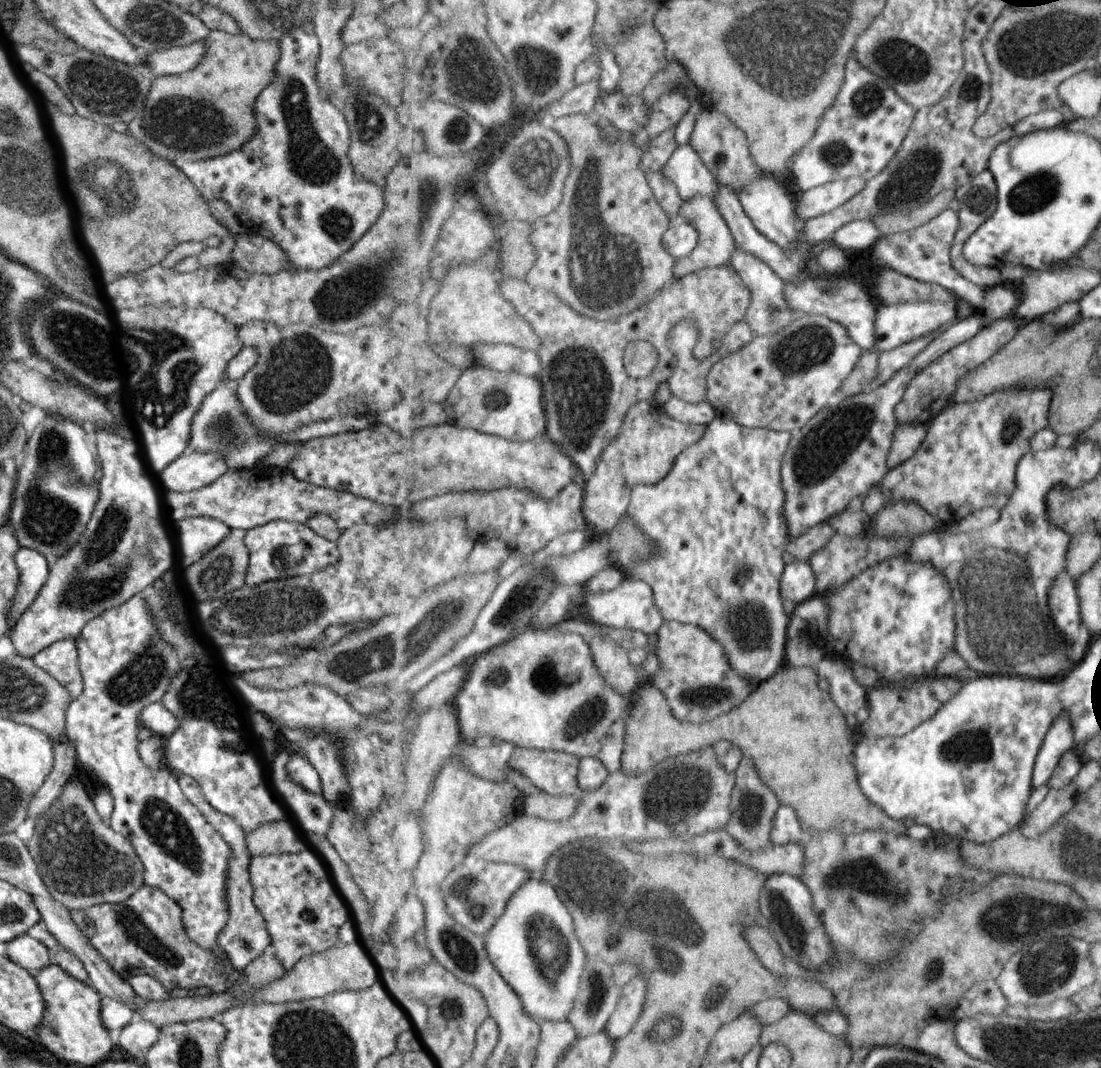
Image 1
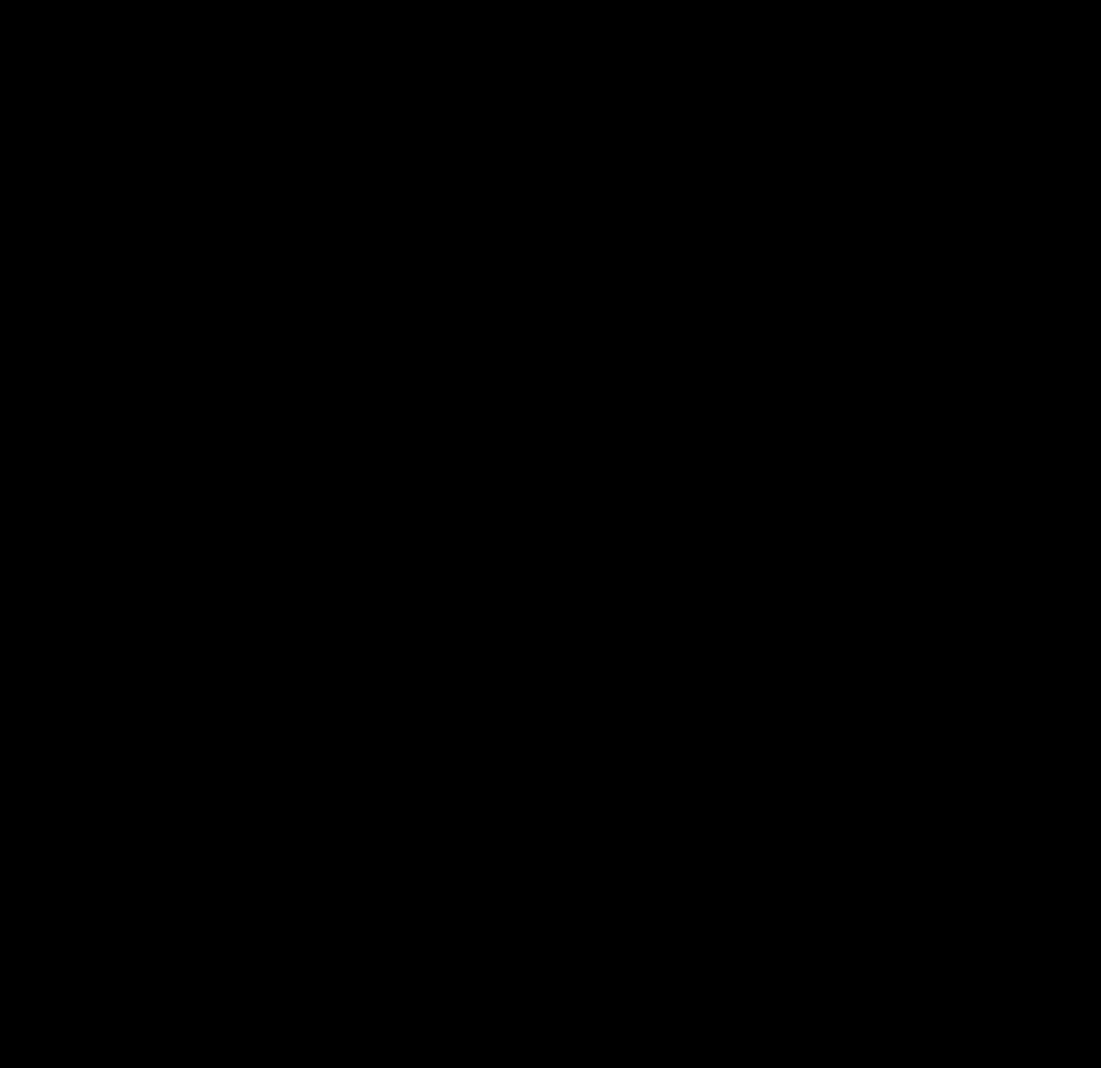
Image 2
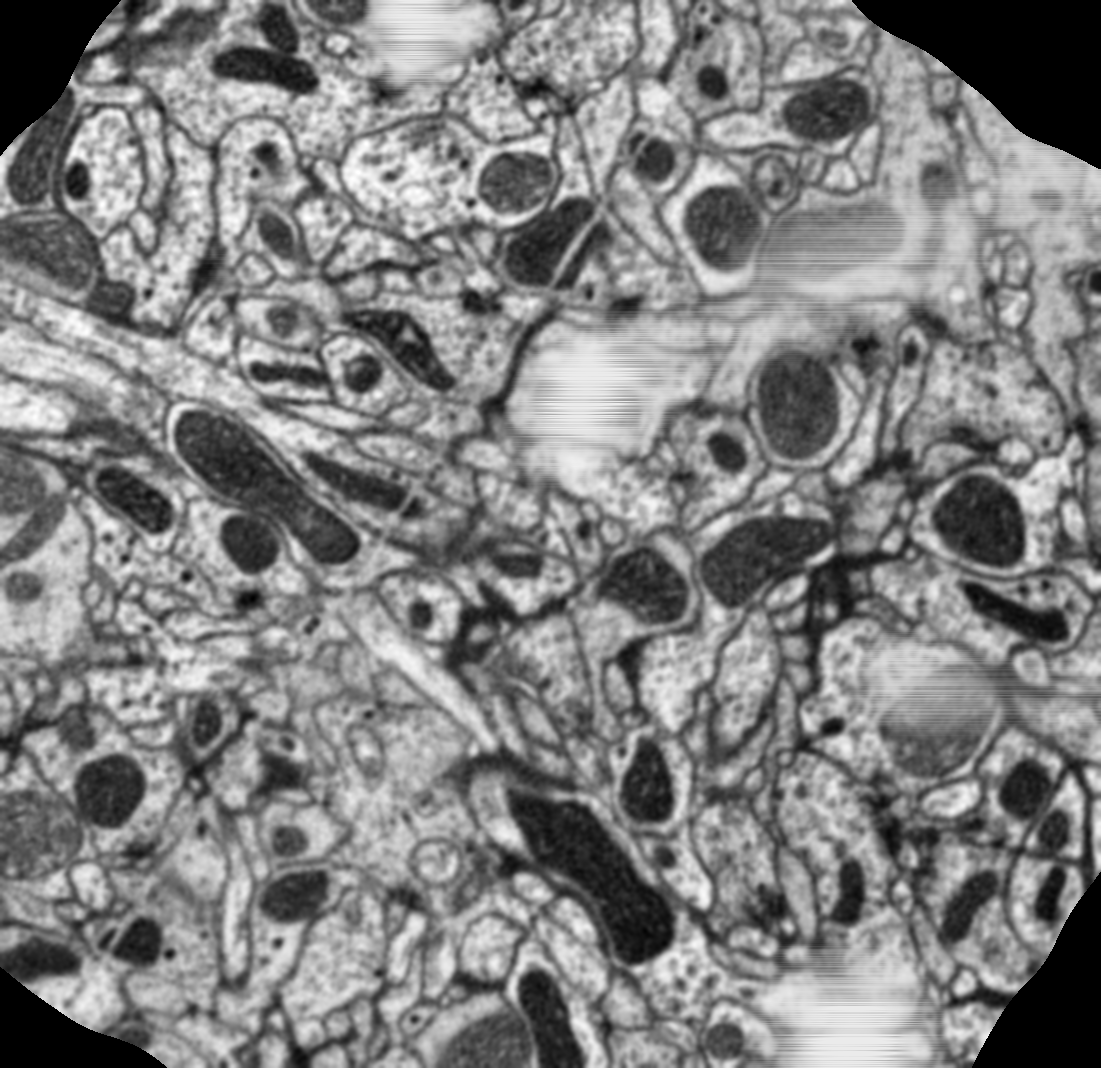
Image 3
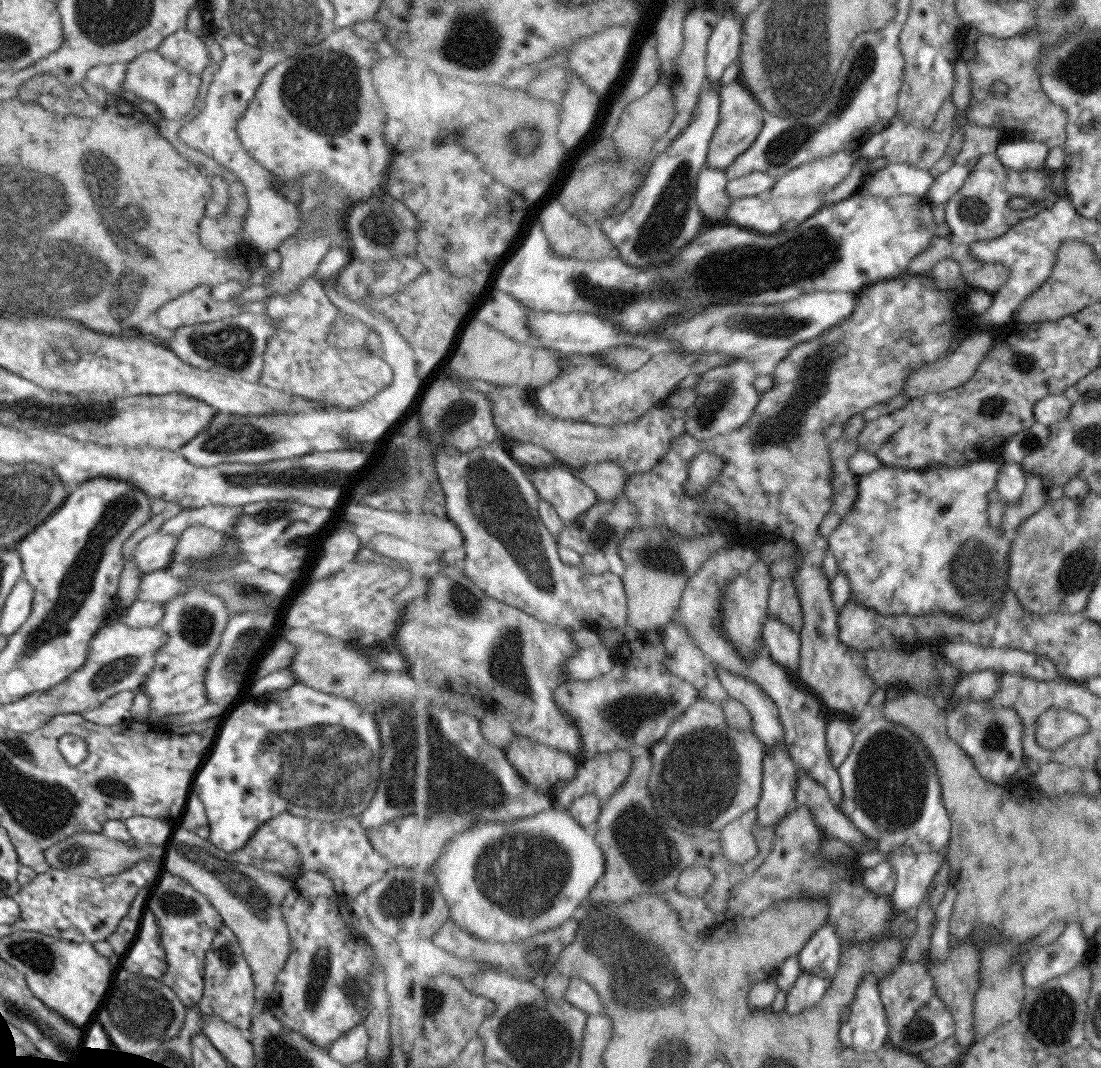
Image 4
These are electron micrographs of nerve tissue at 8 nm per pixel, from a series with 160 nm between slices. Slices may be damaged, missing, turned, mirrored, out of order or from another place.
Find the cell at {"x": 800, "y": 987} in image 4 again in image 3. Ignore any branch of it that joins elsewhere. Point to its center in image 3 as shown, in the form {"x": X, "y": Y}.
{"x": 1019, "y": 265}

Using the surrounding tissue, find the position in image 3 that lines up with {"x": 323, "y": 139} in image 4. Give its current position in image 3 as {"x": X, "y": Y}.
{"x": 131, "y": 746}

